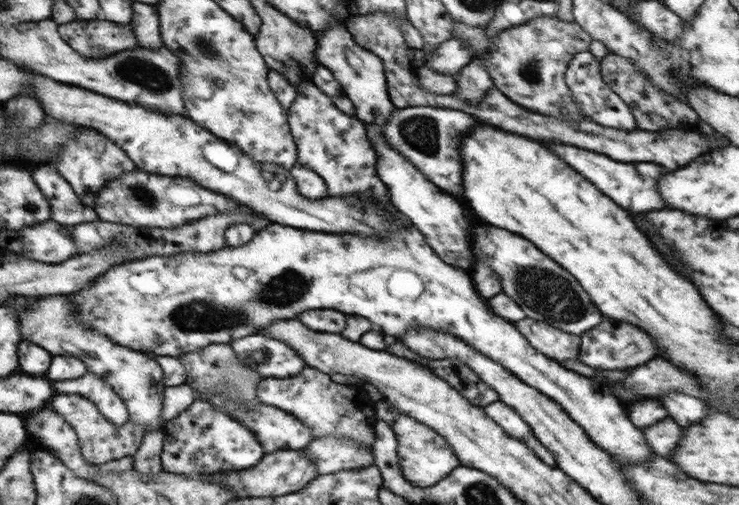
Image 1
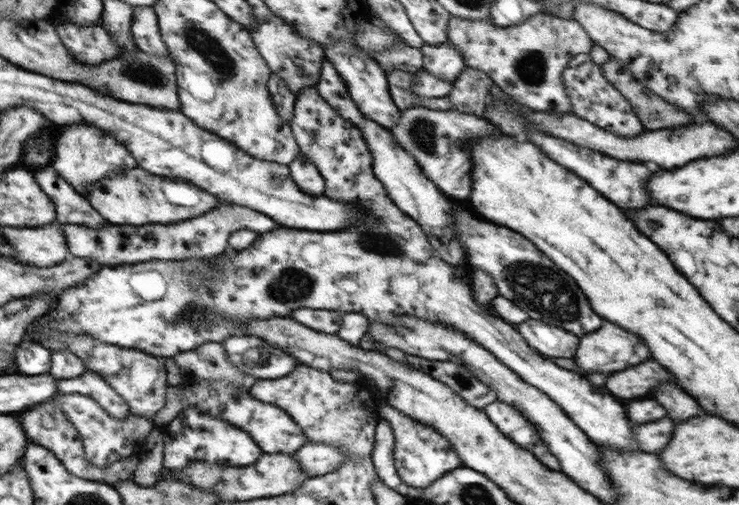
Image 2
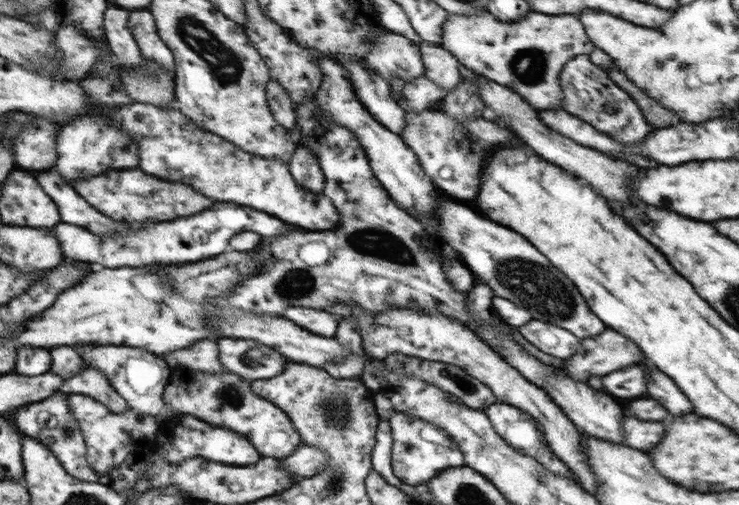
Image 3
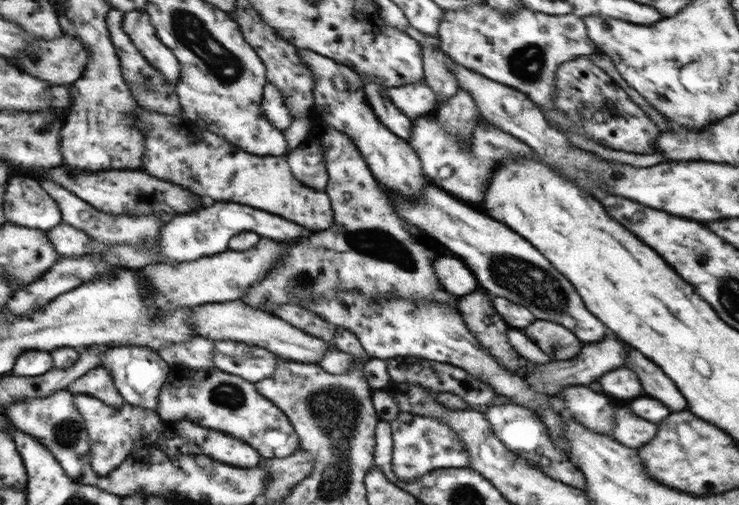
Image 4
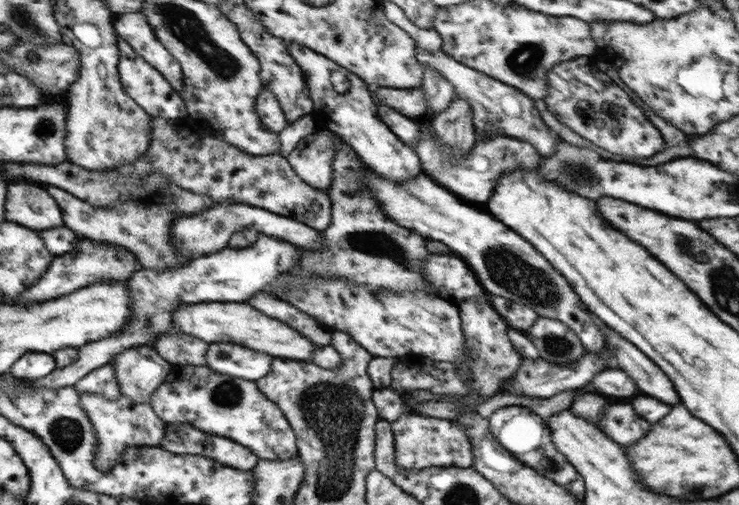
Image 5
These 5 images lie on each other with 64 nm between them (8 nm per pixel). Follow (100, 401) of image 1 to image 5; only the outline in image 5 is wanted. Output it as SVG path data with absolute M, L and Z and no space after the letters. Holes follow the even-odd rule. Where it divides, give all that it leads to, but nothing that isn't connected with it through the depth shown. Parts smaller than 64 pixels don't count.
M112 363L93 370L75 386L80 393L101 394L109 400L119 400L123 395L120 382L117 380L117 368Z

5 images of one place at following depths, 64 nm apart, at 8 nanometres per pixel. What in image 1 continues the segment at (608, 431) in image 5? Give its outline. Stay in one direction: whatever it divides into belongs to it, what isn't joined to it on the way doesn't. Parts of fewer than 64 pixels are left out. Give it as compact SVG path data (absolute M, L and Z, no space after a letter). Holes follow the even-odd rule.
M665 418L641 430L643 430L649 447L657 456L663 456L663 458L669 458L681 440L681 428L671 418Z

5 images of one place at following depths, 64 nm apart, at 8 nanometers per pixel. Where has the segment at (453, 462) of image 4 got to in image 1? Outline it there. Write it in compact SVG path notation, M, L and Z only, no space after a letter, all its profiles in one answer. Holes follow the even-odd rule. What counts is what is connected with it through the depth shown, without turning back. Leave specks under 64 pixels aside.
M385 400L377 401L377 420L388 423L396 433L396 441L399 443L399 466L401 474L413 486L428 487L435 485L437 481L448 476L453 469L461 465L460 460L452 447L445 442L445 439L437 434L432 427L417 422L404 412L400 412Z

